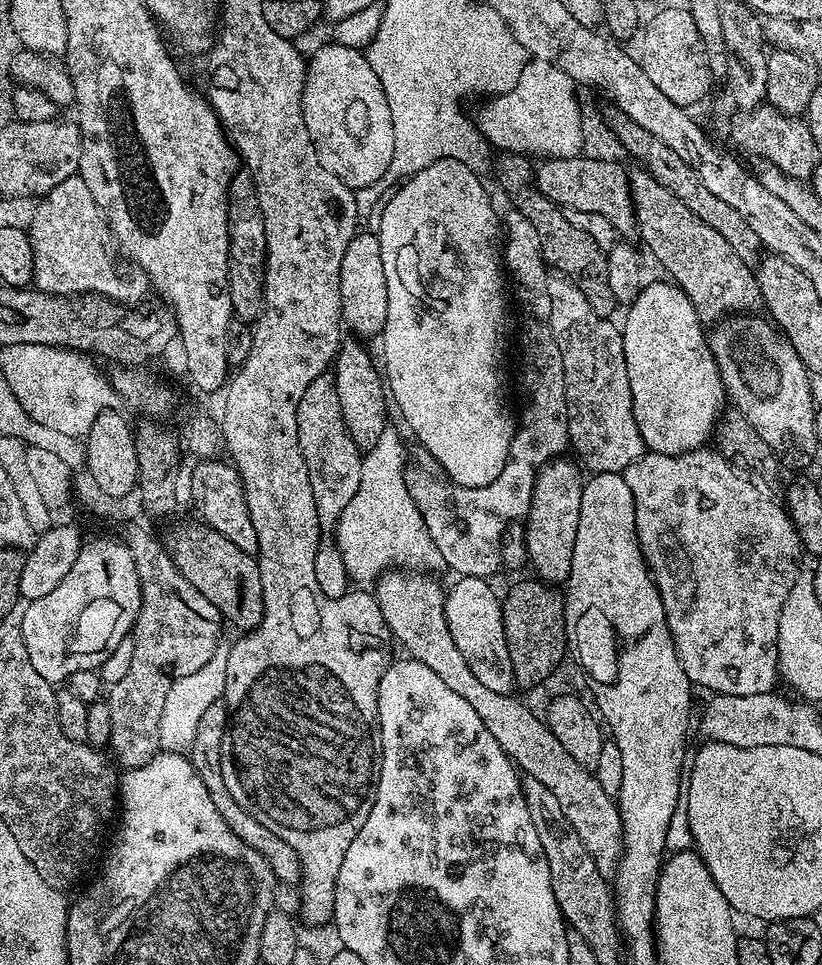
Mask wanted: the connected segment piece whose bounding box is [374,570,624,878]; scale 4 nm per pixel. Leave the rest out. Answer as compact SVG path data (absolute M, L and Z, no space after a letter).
M420 570L385 572L374 584L374 595L382 610L382 618L392 632L393 641L397 645L400 643L408 651L405 653L411 659L422 662L422 666L434 670L434 674L438 674L438 678L442 678L442 682L446 682L446 686L450 686L450 690L454 690L454 694L466 698L466 702L470 702L470 706L474 706L478 718L482 718L482 722L486 722L486 730L490 730L490 734L494 734L494 742L498 742L498 746L502 746L502 750L512 759L516 768L524 776L538 778L538 782L542 782L542 786L546 786L546 790L550 790L550 794L554 794L554 798L558 798L558 806L562 806L562 814L566 814L566 822L570 822L570 826L574 826L574 834L578 834L578 838L582 838L582 846L586 846L590 858L594 858L594 866L598 866L598 870L604 877L615 877L616 868L620 865L620 855L624 852L622 820L617 801L610 794L606 794L606 790L602 790L602 786L598 786L595 771L579 765L566 752L566 747L555 737L541 717L539 720L522 701L515 700L515 695L497 694L487 686L482 686L482 682L478 682L478 678L474 678L470 666L466 666L466 658L462 658L462 652L458 650L458 646L454 646L454 638L450 638L450 628L446 626L444 617L444 593L445 589L440 588L439 582L432 577L432 574L425 574Z

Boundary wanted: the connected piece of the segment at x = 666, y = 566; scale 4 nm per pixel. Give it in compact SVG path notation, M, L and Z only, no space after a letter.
M705 446L676 456L645 451L622 473L634 498L636 537L660 591L666 622L688 681L697 689L709 688L709 693L721 696L766 694L778 684L778 618L782 618L790 586L802 572L800 539L787 507L775 504L759 483L751 484L732 469L731 459L710 449Z

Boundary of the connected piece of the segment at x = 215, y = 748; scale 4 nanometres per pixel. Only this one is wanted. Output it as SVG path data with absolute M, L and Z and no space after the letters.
M217 702L206 706L202 718L198 721L198 732L194 734L194 746L190 753L194 770L198 774L198 778L202 778L202 786L206 786L206 790L210 790L214 810L218 810L218 814L222 816L222 822L246 846L250 846L250 850L256 850L266 860L272 868L273 877L281 885L299 885L300 863L296 852L286 846L286 842L282 842L282 838L278 838L278 834L270 834L270 830L266 830L266 826L262 826L262 822L258 822L258 818L246 814L246 810L242 810L242 806L238 806L238 802L234 802L234 798L230 798L230 790L226 790L226 782L222 782L222 738L224 737L224 731L228 729L229 719L230 713L223 703Z

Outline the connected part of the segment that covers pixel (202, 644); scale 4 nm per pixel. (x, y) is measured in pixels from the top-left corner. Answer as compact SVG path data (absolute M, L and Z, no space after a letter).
M132 528L122 536L127 544L140 579L140 615L130 633L134 642L134 658L122 682L109 687L106 701L110 710L110 750L116 753L125 769L141 768L157 749L158 722L162 722L162 705L170 694L173 680L186 678L194 670L202 670L216 653L220 640L222 617L218 609L172 564L168 549L144 528Z

